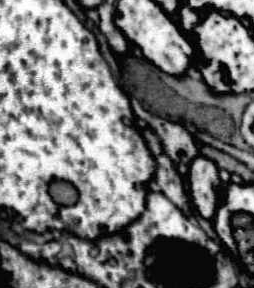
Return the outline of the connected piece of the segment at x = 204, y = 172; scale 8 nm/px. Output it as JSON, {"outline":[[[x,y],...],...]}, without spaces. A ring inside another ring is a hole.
{"outline":[[[197,156],[189,166],[189,190],[197,212],[203,218],[213,218],[215,210],[223,198],[223,182],[219,180],[219,168],[213,160],[205,156]]]}

